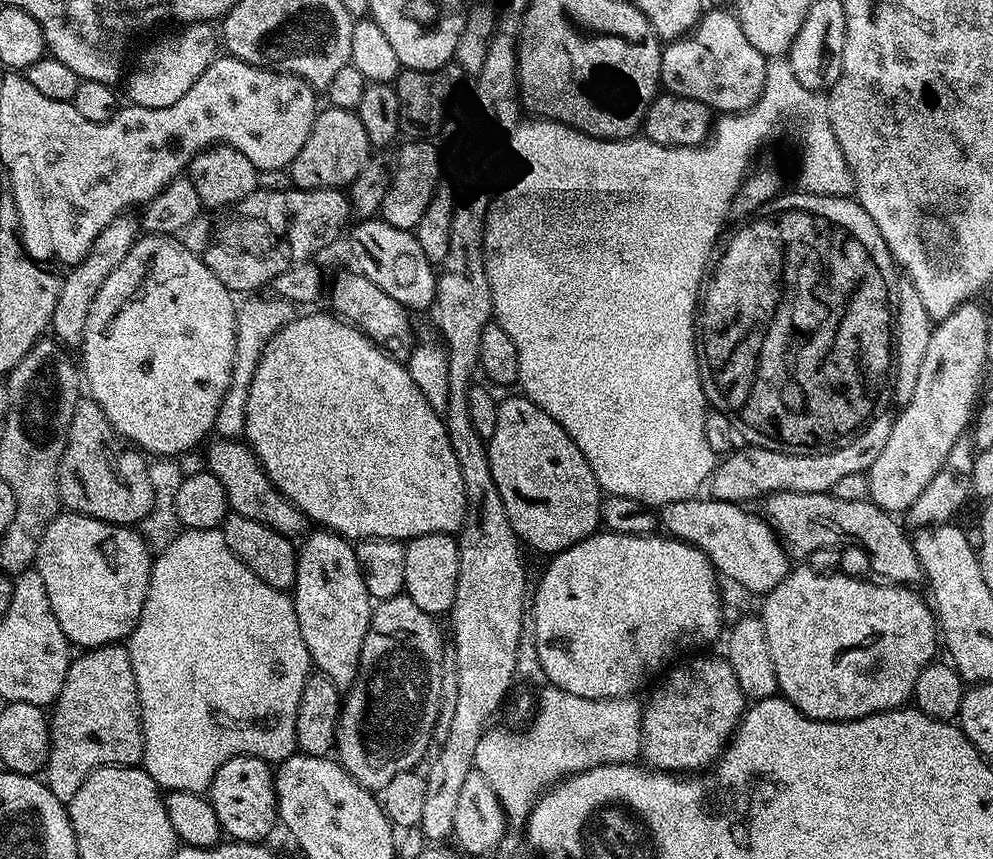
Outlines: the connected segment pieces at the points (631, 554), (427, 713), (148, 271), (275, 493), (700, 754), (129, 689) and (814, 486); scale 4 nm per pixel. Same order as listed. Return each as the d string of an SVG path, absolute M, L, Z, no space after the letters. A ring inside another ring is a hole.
M600 530L595 536L587 536L582 542L555 553L549 560L552 561L549 562L548 569L541 574L540 581L536 584L536 605L533 608L531 605L530 608L530 624L537 638L538 658L541 659L544 680L553 688L561 688L570 694L578 694L578 698L594 698L595 700L632 696L655 672L663 673L669 667L668 659L679 648L688 648L691 644L708 644L720 636L722 608L720 612L720 592L716 589L718 573L706 558L706 554L702 554L702 550L698 550L692 544L685 544L683 540L675 539L667 534L631 536Z
M407 594L379 601L373 607L370 626L362 642L360 669L356 681L347 689L340 709L340 725L336 728L335 755L340 765L369 790L383 790L394 774L411 772L428 752L436 720L441 719L439 702L442 698L444 664L444 636L437 617L414 606Z
M151 234L141 235L137 239L130 254L126 254L124 261L118 265L118 270L114 270L114 274L110 274L110 278L102 282L102 290L98 290L94 306L90 306L90 318L86 318L86 334L82 345L82 376L86 381L87 395L95 400L119 436L152 458L180 458L183 457L183 452L198 447L200 443L203 445L209 439L210 433L216 427L218 406L222 406L222 398L226 398L226 390L230 386L234 370L237 301L232 301L235 300L233 293L229 292L226 286L222 286L222 282L218 282L214 273L204 265L203 259L199 255L195 256L186 245L179 244L178 241L176 236Z
M216 438L207 445L207 448L207 471L212 472L214 478L218 478L218 482L222 482L222 490L226 490L226 498L231 511L242 514L242 518L262 522L262 526L270 526L278 534L289 538L297 538L296 536L300 535L303 537L309 531L308 515L298 510L298 506L294 506L294 502L286 498L286 494L279 492L274 482L270 482L266 470L260 465L260 460L252 453L247 443L240 440Z
M723 655L696 656L693 660L688 660L685 664L674 668L663 677L665 680L653 690L648 704L646 700L643 705L644 740L640 743L640 751L643 763L647 767L655 768L657 772L696 774L701 770L711 768L720 759L724 748L732 738L732 733L740 724L741 716L746 711L746 697L744 691L738 686L738 678L734 676L734 670L728 665L728 661Z
M123 643L89 648L68 665L66 682L50 708L50 754L46 765L46 783L54 798L65 802L78 794L78 786L91 772L113 766L136 766L144 758L144 731L140 725L140 699L134 678L134 666Z
M877 414L838 450L826 454L786 454L778 450L766 450L751 446L740 446L727 453L717 463L710 481L711 495L717 500L728 500L731 504L740 504L744 500L756 500L775 492L831 492L836 482L849 474L867 473L878 454L886 447L892 433L893 417ZM744 447L744 448L743 448Z

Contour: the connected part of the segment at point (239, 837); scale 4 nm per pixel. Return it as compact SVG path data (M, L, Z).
M235 756L227 760L218 774L214 774L210 799L221 829L227 835L229 832L233 841L264 842L272 827L277 827L276 782L267 760L260 760L257 756Z

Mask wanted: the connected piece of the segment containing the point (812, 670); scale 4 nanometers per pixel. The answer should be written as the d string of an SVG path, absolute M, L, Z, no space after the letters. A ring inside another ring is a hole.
M808 562L801 564L804 565L793 567L785 580L766 593L764 609L758 612L766 626L766 642L770 642L770 658L784 699L815 720L857 720L907 705L916 691L918 674L933 663L936 644L938 648L933 605L912 586L859 580L844 572L819 572Z

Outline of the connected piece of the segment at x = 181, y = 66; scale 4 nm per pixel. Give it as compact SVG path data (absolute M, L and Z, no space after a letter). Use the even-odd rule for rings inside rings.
M211 23L203 24L186 24L177 27L176 32L172 32L169 36L161 38L157 44L152 44L140 56L140 61L136 64L136 69L129 71L126 76L126 84L128 80L128 100L138 106L146 106L147 108L161 108L162 106L174 106L174 102L178 102L178 98L182 98L182 94L186 94L186 90L190 90L190 86L194 86L194 82L198 82L200 75L205 72L212 61L218 55L218 32L216 32Z

